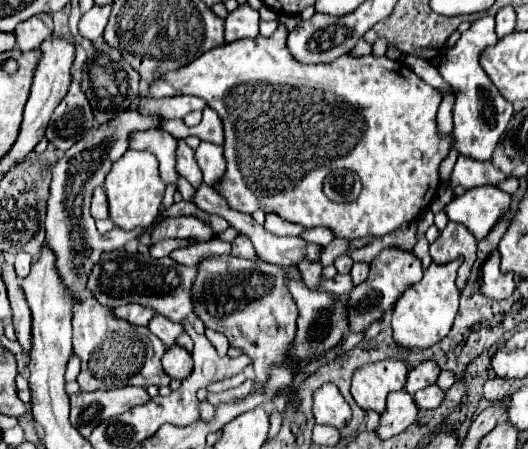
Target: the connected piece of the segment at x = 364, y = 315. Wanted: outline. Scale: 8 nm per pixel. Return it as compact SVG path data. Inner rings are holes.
M385 248L381 250L371 266L369 266L369 276L363 284L355 286L349 292L347 304L349 304L349 324L351 324L351 332L361 332L367 326L371 326L375 320L383 318L385 312L391 308L391 304L397 302L397 298L415 282L419 282L423 276L423 268L421 268L421 260L409 252L409 250L401 250L401 248Z

